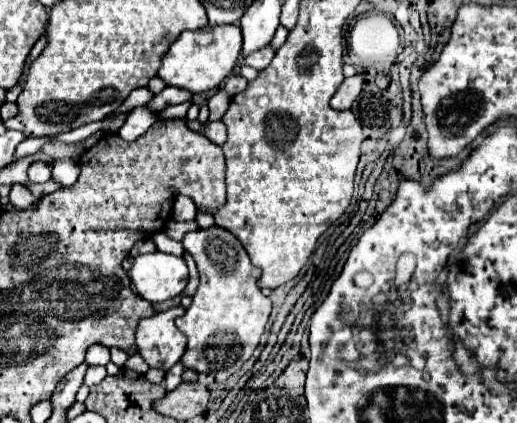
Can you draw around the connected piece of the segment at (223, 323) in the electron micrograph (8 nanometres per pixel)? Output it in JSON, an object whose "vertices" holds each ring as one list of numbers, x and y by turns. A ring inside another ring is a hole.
{"vertices":[[214,225,208,231,186,233,184,239,182,239,182,245,196,259,196,265,198,265,198,271,200,271,200,285,198,285,196,295,192,297,192,305,186,309,186,313,180,319,176,319,176,327,188,337,188,347,184,351,180,363,186,369,194,369,196,373,214,375,214,381,224,383,232,373,236,373,252,357,254,349,260,343,264,327,268,323,272,303,260,291,260,287,256,283,262,271,252,265,250,257,246,255,246,249,242,247,242,243,232,233]]}

